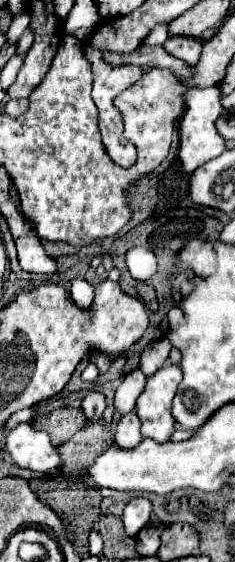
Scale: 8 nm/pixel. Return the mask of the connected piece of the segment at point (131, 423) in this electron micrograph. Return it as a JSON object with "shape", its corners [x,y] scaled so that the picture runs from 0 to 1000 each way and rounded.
{"shape":[[[536,735],[519,738],[519,746],[494,756],[494,770],[485,770],[494,792],[511,799],[562,799],[570,792],[587,792],[604,785],[596,774],[596,749],[579,742],[579,735]]]}

